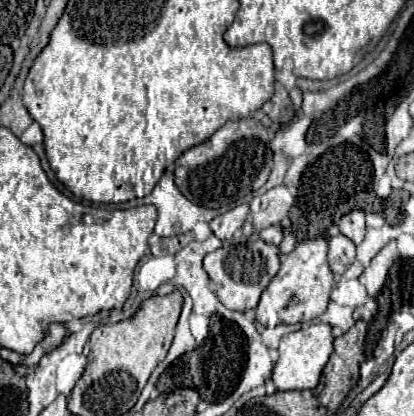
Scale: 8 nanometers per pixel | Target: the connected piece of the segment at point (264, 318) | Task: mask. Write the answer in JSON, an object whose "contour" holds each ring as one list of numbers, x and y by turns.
{"contour":[[315,237,297,243,289,255,281,255,281,269,263,291,261,301,255,309,255,319,261,325,267,327,279,323,307,323,325,313,335,283,331,267,327,263,327,249,329,241]]}

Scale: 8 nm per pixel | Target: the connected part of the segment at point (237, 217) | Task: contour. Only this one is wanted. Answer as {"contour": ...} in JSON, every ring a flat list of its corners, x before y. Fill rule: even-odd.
{"contour":[[243,203,243,205,237,205,237,207,233,207,233,209,229,209,227,213,223,213,223,215,217,215,209,225,211,225,211,231,219,237,219,239,231,239,233,237,233,233,237,231,237,229,241,229,241,225,243,225,243,221,247,219,247,215,249,215,249,205,247,203]]}

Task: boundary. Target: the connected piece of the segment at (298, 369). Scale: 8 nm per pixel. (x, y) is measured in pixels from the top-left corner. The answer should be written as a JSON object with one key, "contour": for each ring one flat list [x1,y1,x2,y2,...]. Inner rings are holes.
{"contour":[[315,323,309,327,303,327,295,333,289,333,279,343,279,359,273,365,271,381,277,391,289,391,289,389,315,389,321,379,321,371,325,363,329,361,329,355,333,353,333,335,331,327,327,323]]}

